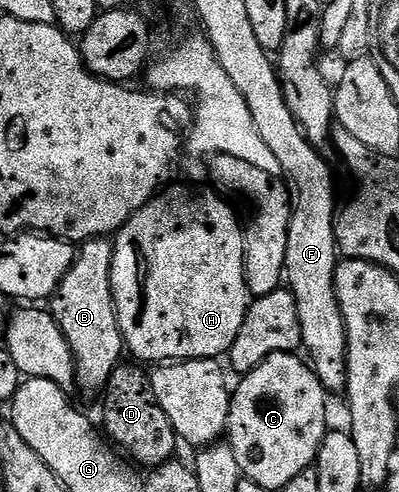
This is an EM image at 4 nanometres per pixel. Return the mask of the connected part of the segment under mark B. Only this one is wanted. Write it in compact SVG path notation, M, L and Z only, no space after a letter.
M94 237L83 242L76 254L76 262L70 271L66 271L50 301L52 317L62 335L66 335L66 343L70 343L72 358L76 361L76 385L88 393L99 394L107 388L112 372L122 365L120 356L126 353L112 298L112 246L113 242L108 237Z

